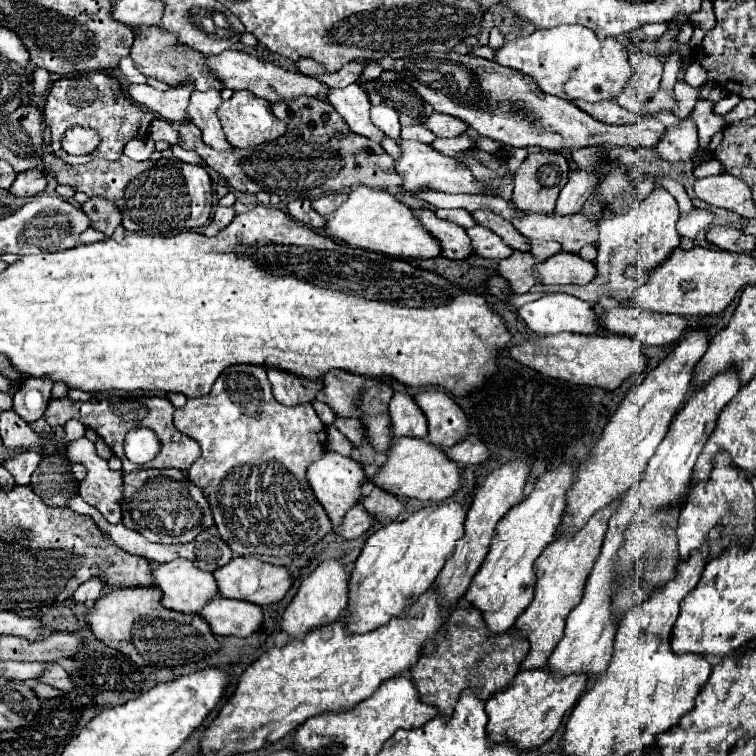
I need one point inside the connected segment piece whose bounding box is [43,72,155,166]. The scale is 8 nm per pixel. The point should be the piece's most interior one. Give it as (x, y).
(98, 101)

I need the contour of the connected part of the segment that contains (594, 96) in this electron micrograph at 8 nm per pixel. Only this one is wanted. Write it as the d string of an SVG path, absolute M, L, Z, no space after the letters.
M555 26L537 30L531 36L507 40L495 54L501 66L531 76L543 92L559 96L567 102L615 100L633 76L625 46L617 38L599 40L595 32L583 26Z

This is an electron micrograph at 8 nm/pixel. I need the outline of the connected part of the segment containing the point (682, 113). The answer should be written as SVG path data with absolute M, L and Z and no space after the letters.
M677 82L675 84L675 98L677 98L677 102L679 102L679 106L675 108L675 116L679 116L679 118L689 118L689 114L691 114L691 108L695 106L695 100L699 98L699 90L701 88L691 88L689 84L685 84L685 82Z

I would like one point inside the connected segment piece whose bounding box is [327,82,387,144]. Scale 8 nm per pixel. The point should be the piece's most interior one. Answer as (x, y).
(352, 103)

